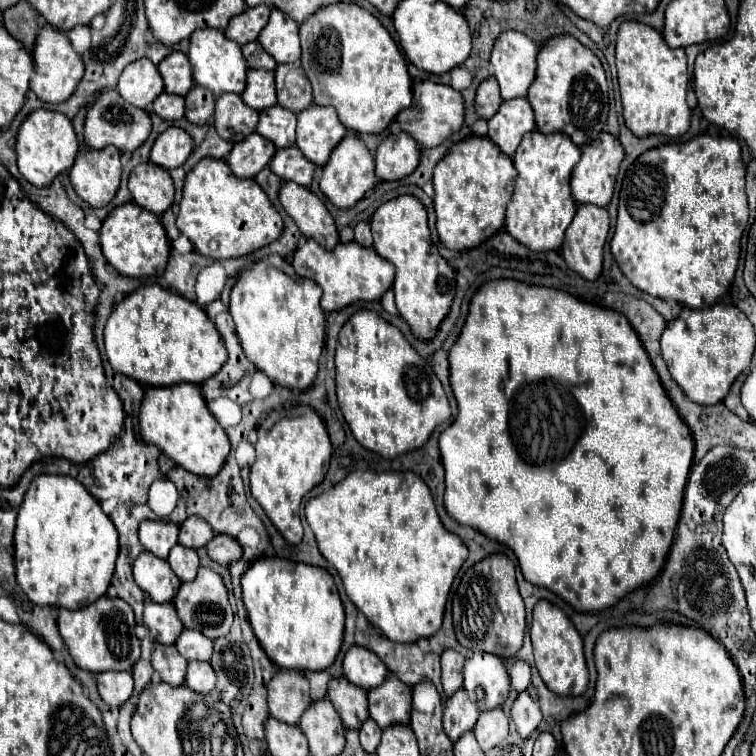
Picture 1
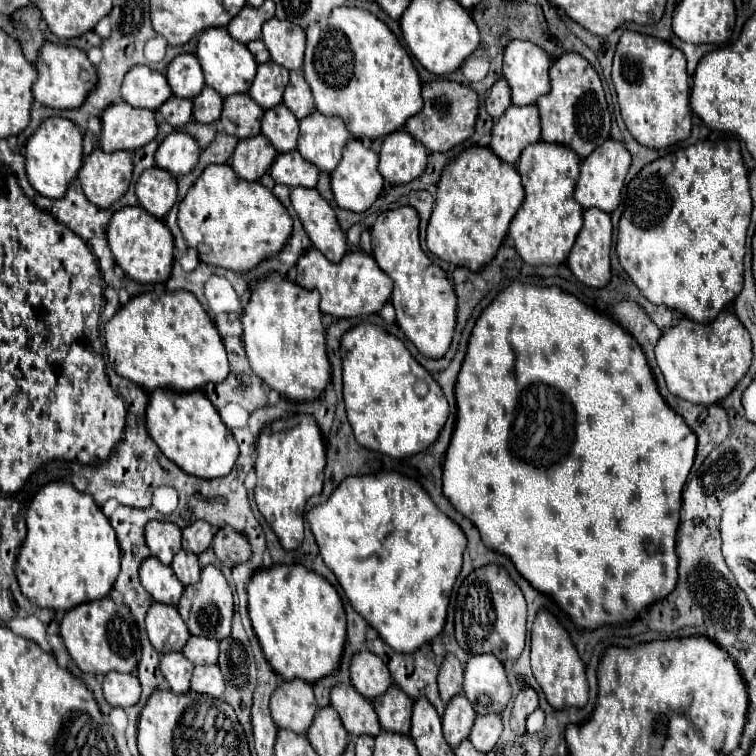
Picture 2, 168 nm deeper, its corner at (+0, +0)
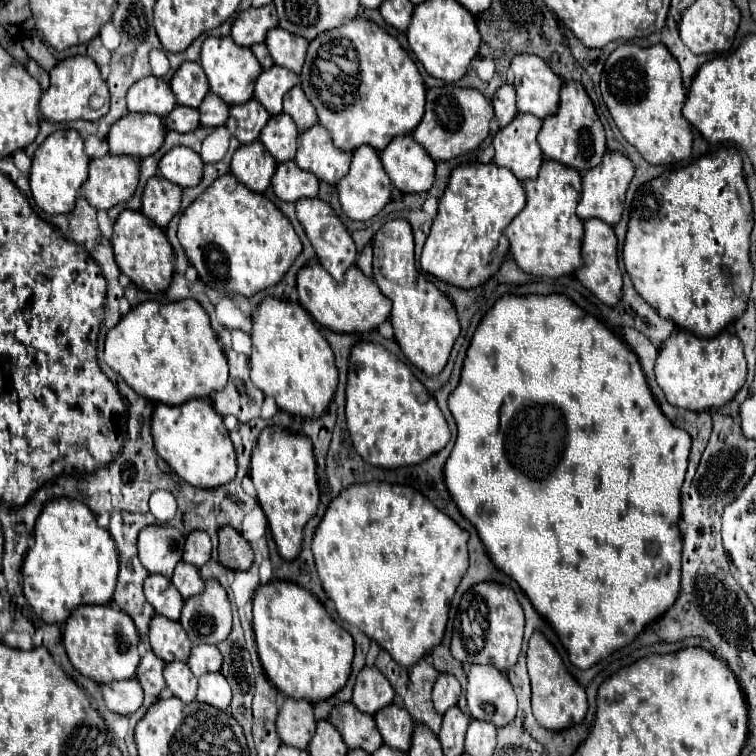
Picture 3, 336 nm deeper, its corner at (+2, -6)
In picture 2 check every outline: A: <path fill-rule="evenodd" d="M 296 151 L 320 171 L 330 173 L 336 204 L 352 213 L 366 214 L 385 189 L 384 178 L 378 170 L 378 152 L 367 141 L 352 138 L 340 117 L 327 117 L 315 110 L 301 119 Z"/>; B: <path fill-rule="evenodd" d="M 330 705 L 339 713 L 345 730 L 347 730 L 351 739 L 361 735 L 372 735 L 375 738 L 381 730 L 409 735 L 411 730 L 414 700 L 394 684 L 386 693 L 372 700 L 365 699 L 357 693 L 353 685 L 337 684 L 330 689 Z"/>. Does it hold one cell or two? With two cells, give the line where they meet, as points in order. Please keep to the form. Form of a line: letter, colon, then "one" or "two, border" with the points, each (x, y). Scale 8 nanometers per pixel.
A: two, border (352, 138), (343, 147), (340, 160), (330, 173)
B: two, border (372, 700), (372, 707), (382, 729)

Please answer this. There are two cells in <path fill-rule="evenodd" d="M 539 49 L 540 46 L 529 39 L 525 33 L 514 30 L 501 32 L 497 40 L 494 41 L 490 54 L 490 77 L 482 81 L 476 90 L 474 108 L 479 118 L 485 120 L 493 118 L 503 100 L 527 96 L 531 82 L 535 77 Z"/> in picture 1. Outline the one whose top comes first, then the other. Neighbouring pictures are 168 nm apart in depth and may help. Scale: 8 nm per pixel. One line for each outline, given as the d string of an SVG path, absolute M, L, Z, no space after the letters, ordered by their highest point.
M506 30L494 41L490 54L490 76L500 87L503 100L526 97L537 68L540 46L525 33Z
M493 76L486 78L478 85L474 108L479 118L481 117L485 120L493 118L501 103L503 103L503 98L501 98L500 87Z

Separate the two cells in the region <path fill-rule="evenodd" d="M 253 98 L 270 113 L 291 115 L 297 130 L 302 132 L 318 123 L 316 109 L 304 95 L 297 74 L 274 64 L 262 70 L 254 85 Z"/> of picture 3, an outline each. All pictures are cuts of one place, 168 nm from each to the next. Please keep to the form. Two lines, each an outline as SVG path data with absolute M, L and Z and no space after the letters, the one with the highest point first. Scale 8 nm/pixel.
M274 64L270 69L262 70L254 85L253 98L270 113L271 116L282 112L282 99L289 89L300 84L297 74Z
M300 84L289 89L282 99L282 112L291 115L297 130L302 132L318 123L316 109L304 95Z

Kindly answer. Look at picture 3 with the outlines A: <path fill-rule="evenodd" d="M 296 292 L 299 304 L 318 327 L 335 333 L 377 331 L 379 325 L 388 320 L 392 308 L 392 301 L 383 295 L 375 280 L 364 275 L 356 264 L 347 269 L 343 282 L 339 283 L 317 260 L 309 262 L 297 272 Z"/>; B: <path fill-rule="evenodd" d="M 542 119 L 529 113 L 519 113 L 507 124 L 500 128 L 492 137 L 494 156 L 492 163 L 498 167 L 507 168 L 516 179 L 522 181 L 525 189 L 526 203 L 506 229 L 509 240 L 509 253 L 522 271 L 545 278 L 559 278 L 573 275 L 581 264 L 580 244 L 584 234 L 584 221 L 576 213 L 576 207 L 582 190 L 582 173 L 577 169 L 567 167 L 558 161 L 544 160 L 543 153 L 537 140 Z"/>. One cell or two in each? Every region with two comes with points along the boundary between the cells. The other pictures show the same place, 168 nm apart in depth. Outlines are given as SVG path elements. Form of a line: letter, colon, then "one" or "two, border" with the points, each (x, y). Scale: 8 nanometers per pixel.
A: one
B: two, border (544, 160), (535, 176), (527, 178), (522, 182)

